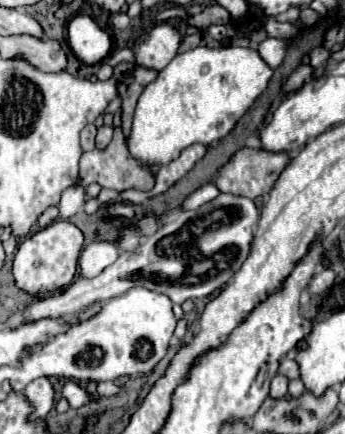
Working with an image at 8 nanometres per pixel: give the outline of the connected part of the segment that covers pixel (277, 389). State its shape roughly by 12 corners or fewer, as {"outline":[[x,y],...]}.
{"outline":[[277,374],[271,382],[271,398],[281,398],[289,388],[287,376]]}

